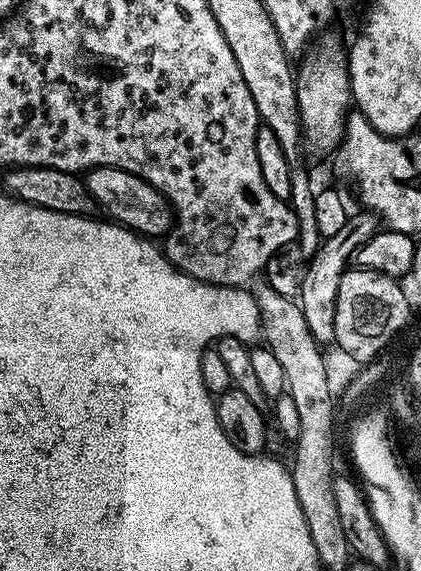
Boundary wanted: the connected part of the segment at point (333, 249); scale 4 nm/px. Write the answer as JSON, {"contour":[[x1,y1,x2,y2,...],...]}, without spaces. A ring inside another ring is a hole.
{"contour":[[361,214,350,223,347,231,342,236,330,236,324,241,323,247,318,251,311,267,308,269,305,283,301,285,299,303,307,318,307,326,311,326,311,334,322,346,332,345,335,334,335,310,337,309,337,295,341,293,341,285,347,276,351,257,364,247,366,243,379,231,378,217,372,214]]}

